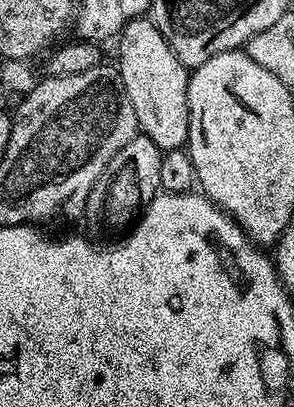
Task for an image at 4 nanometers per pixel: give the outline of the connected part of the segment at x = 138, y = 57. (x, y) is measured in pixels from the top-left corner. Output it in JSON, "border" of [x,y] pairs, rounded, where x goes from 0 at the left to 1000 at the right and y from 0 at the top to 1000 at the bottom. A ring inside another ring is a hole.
{"border":[[[514,44],[449,47],[418,66],[401,88],[408,103],[408,155],[401,172],[429,238],[456,258],[466,314],[537,356],[548,373],[609,371],[639,349],[646,278],[639,275],[639,187],[643,167],[605,150],[592,120],[537,81]]]}

